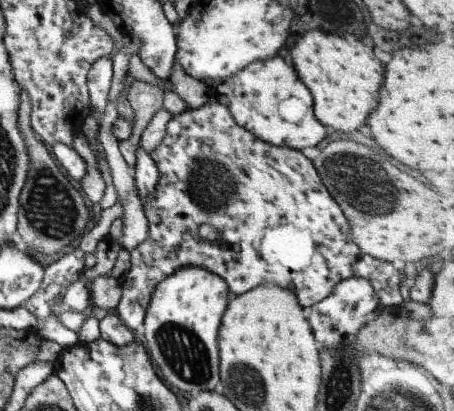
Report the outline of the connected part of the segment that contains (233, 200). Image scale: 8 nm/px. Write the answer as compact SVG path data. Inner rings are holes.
M218 101L176 114L168 121L164 131L162 143L149 153L149 157L154 160L159 174L153 189L154 192L143 203L143 213L147 220L147 236L144 241L141 241L132 251L129 251L130 268L120 279L121 296L119 303L114 307L114 313L117 314L120 321L126 327L135 330L136 327L142 325L145 309L148 305L150 294L154 291L154 286L164 278L167 278L168 275L172 275L174 270L182 266L200 266L215 273L226 282L229 291L236 293L236 295L240 295L240 293L244 293L244 291L248 291L248 289L252 289L256 285L274 283L275 286L294 293L294 297L298 297L298 305L302 305L302 307L310 307L314 303L318 303L321 299L330 295L333 287L339 281L348 278L364 278L369 280L381 306L407 305L403 293L404 282L401 273L393 264L376 260L359 250L359 247L351 240L349 226L339 209L339 205L334 201L329 191L326 191L325 186L322 185L321 179L318 177L317 171L308 157L302 155L297 150L286 147L275 147L273 144L256 139L254 134L236 124L230 113L226 110L226 107L222 103L218 103ZM202 224L206 224L212 228L211 231L208 231L204 239L198 235L198 226Z

